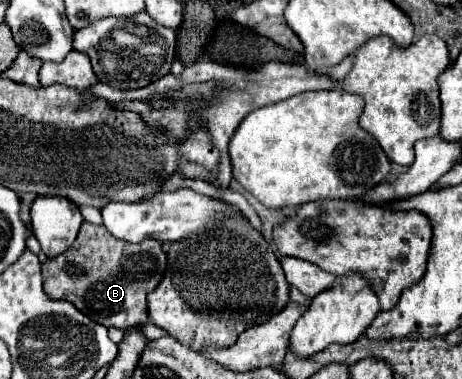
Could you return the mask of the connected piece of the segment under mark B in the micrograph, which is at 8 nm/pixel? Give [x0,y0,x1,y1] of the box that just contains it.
[42,222,166,330]

